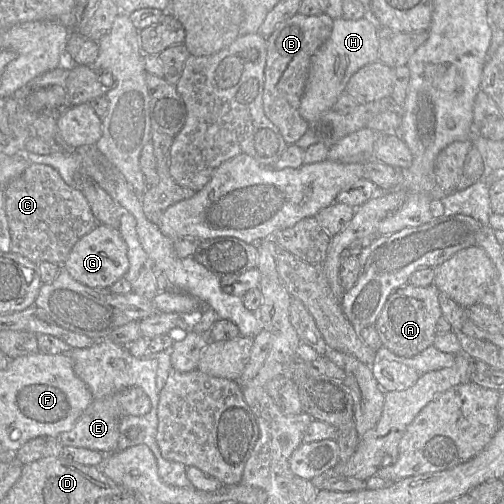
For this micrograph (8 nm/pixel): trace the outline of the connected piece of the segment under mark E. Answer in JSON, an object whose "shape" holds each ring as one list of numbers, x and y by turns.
{"shape":[[129,387,115,394,95,400,78,418,73,428,59,435,63,446,86,448,104,455,117,452,120,436,119,423,125,416,143,416,151,409,151,402,146,393,139,387]]}

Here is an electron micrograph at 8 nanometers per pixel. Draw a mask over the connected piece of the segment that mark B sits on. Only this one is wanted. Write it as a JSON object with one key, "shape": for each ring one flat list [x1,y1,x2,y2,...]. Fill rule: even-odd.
{"shape":[[298,12,279,23,267,38,263,109,288,145,295,144,310,129,310,124,299,113,300,101,308,79,311,58,330,37,333,23,334,20,325,13,306,16]]}

